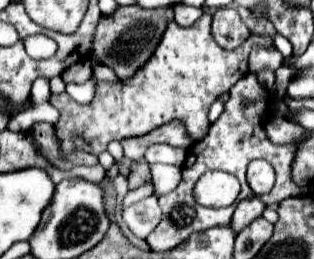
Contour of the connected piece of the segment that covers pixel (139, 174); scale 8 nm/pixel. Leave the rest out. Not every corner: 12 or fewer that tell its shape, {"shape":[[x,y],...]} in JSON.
{"shape":[[146,162],[132,164],[128,188],[138,190],[152,182],[150,166]]}

